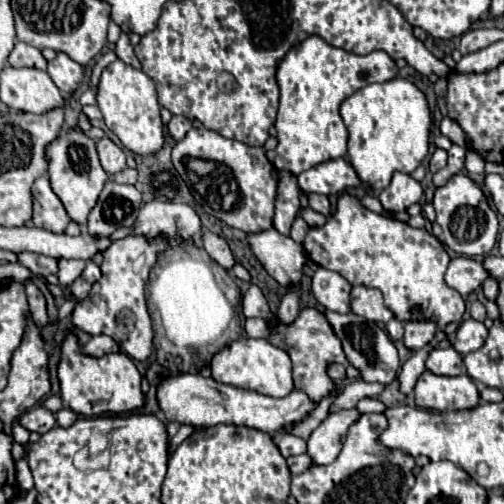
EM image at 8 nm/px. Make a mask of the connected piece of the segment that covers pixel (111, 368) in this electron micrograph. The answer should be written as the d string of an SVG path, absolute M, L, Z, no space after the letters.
M64 332L60 362L58 362L58 380L62 400L76 412L84 416L102 416L102 414L120 414L132 412L144 404L144 394L140 388L142 376L136 370L134 362L124 354L106 354L106 356L88 356L82 354L78 336L74 332Z

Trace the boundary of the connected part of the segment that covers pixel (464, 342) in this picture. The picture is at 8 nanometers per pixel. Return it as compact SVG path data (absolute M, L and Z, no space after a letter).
M468 318L464 320L460 326L458 326L458 332L456 332L456 340L454 340L454 348L460 352L460 354L468 354L472 350L478 350L484 340L488 336L488 330L482 322L474 320L474 318Z

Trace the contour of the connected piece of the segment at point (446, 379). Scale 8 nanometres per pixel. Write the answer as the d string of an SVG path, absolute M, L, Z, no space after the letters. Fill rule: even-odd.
M424 372L414 388L414 402L420 408L452 412L480 404L480 394L470 376L438 376Z

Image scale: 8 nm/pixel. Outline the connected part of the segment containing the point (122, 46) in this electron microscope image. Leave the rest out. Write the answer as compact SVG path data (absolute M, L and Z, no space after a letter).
M122 32L120 38L118 38L118 42L116 42L116 54L118 54L118 58L122 62L126 62L126 64L130 64L134 68L140 68L140 62L136 58L134 50L132 50L132 44L130 44L130 38L128 38L126 32Z

